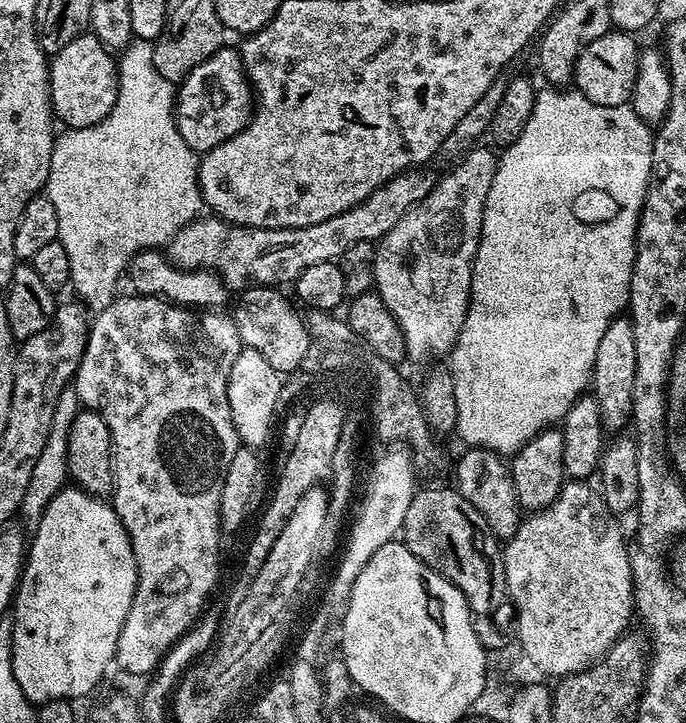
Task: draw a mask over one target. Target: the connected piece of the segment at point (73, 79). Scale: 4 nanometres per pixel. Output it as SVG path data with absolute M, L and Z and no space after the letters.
M85 34L74 38L70 46L55 53L50 60L52 111L55 119L69 129L94 126L114 106L118 64L113 53L97 36Z

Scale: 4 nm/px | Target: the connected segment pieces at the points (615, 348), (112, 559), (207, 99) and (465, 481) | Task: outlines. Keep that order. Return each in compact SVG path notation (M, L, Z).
M621 314L616 319L610 322L610 326L606 328L606 334L602 334L602 342L598 342L598 354L594 354L594 366L592 367L592 379L590 381L591 395L595 396L598 402L598 410L600 411L600 417L604 423L605 429L612 430L612 428L620 428L616 430L624 430L629 427L632 418L632 399L634 398L634 386L636 385L636 363L638 362L638 350L634 350L634 326L631 319L627 315Z
M65 486L61 488L58 495L46 506L44 513L40 515L39 525L35 527L36 537L31 537L26 548L26 563L22 569L20 582L14 597L14 612L11 617L13 622L13 674L17 679L18 686L26 698L33 705L39 706L47 704L49 700L75 701L75 696L84 696L100 679L104 676L104 671L108 668L108 663L113 663L116 655L116 643L118 636L124 625L126 614L132 605L134 590L136 589L136 563L132 558L132 543L128 537L127 530L122 526L122 522L116 519L115 508L109 506L103 499L90 495L75 486Z
M244 66L238 70L226 72L202 72L196 82L190 82L190 77L179 81L178 91L175 93L176 129L182 134L182 142L190 146L193 152L203 154L214 146L234 138L248 125L252 118L254 107L254 93L252 85L242 82Z
M469 447L464 451L468 452L462 453L456 464L455 487L464 495L466 502L470 502L470 506L474 506L474 510L478 510L482 518L486 518L486 526L490 526L497 541L507 542L518 530L522 519L522 509L514 490L509 461L489 448Z

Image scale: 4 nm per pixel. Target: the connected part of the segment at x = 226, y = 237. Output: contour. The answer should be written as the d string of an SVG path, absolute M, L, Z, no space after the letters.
M417 166L400 172L358 206L305 228L239 228L215 214L204 214L178 230L166 245L166 255L178 268L215 272L223 279L224 287L236 294L257 286L291 285L302 270L318 262L339 261L339 256L347 254L354 242L383 240L436 184L437 173L424 171L428 170Z

